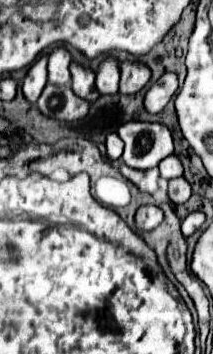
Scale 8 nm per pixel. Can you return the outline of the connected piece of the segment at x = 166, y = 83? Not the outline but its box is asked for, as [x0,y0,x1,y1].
[143,73,177,113]

